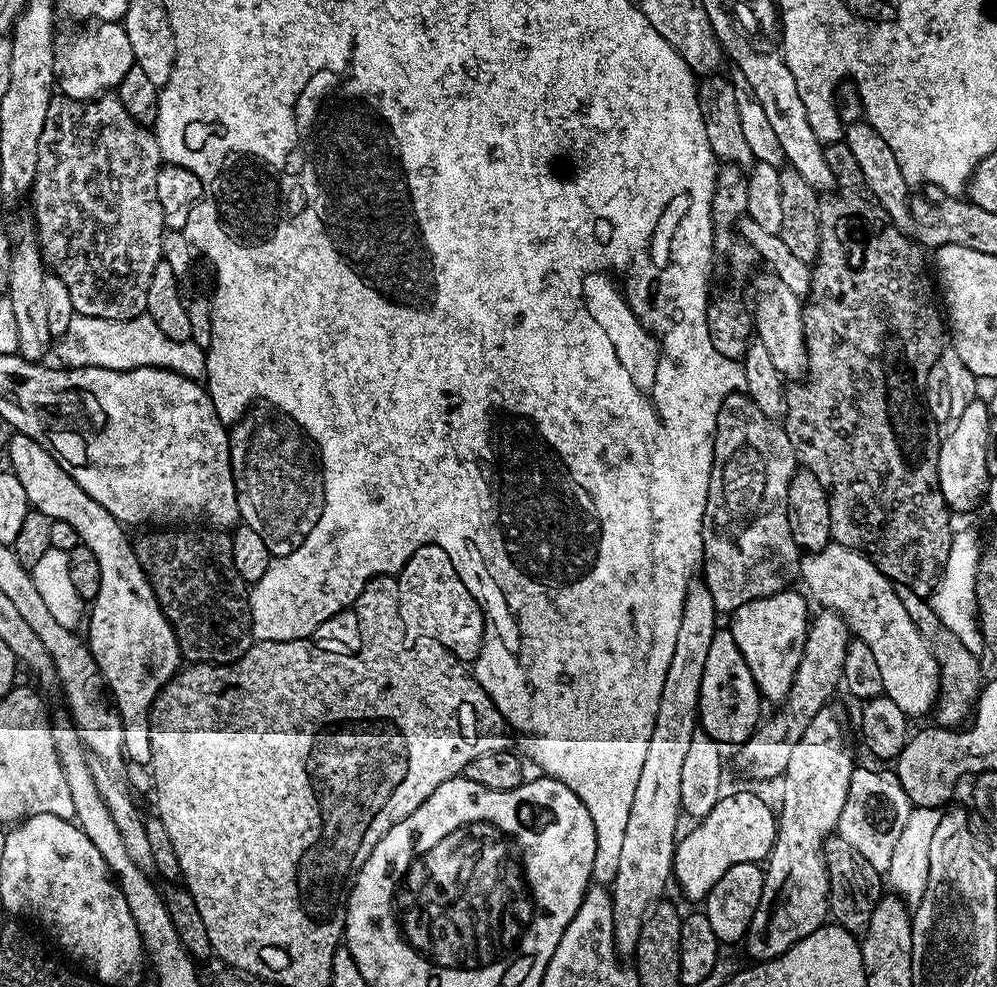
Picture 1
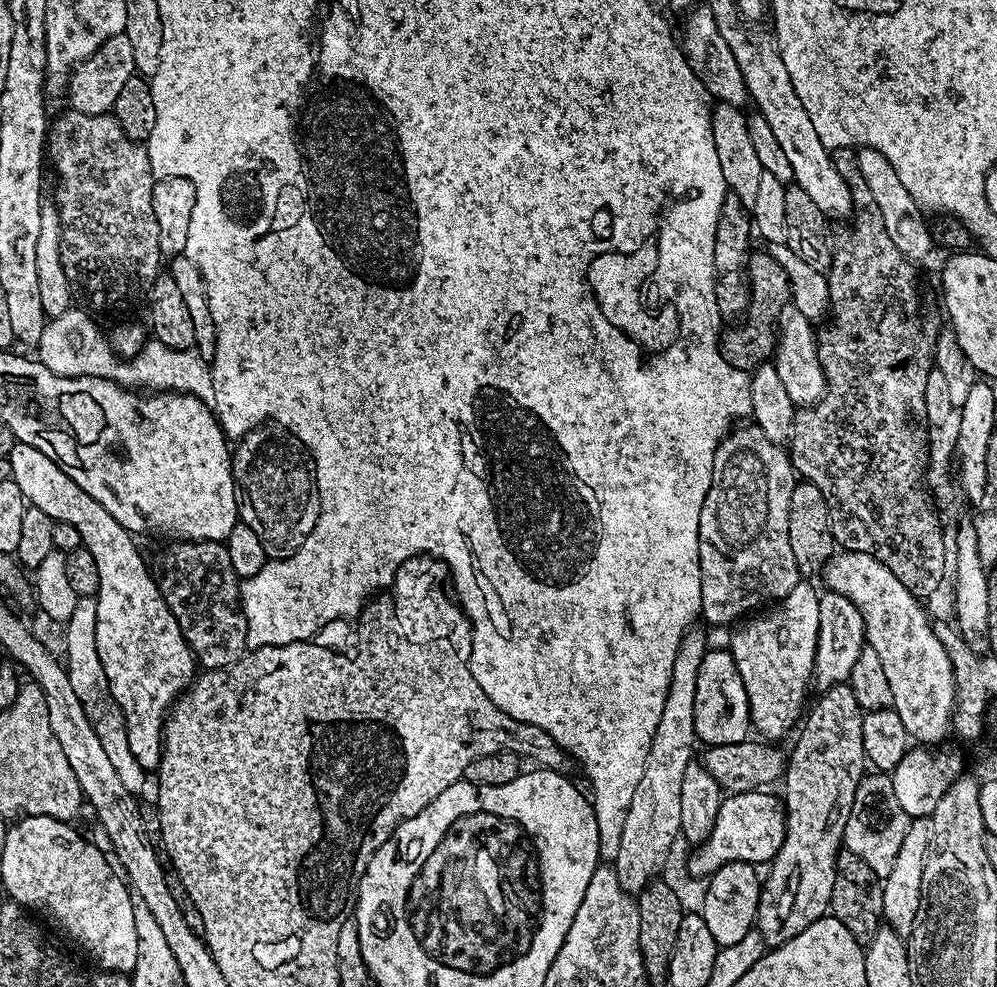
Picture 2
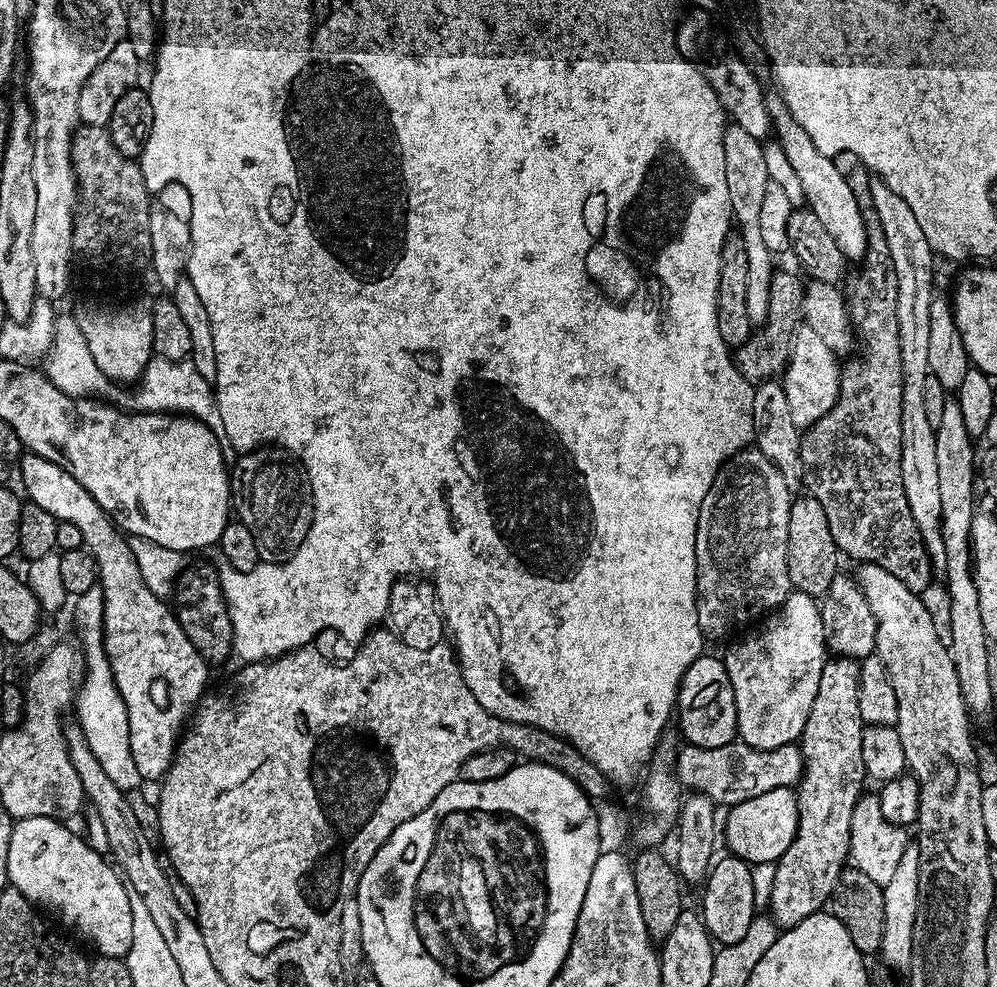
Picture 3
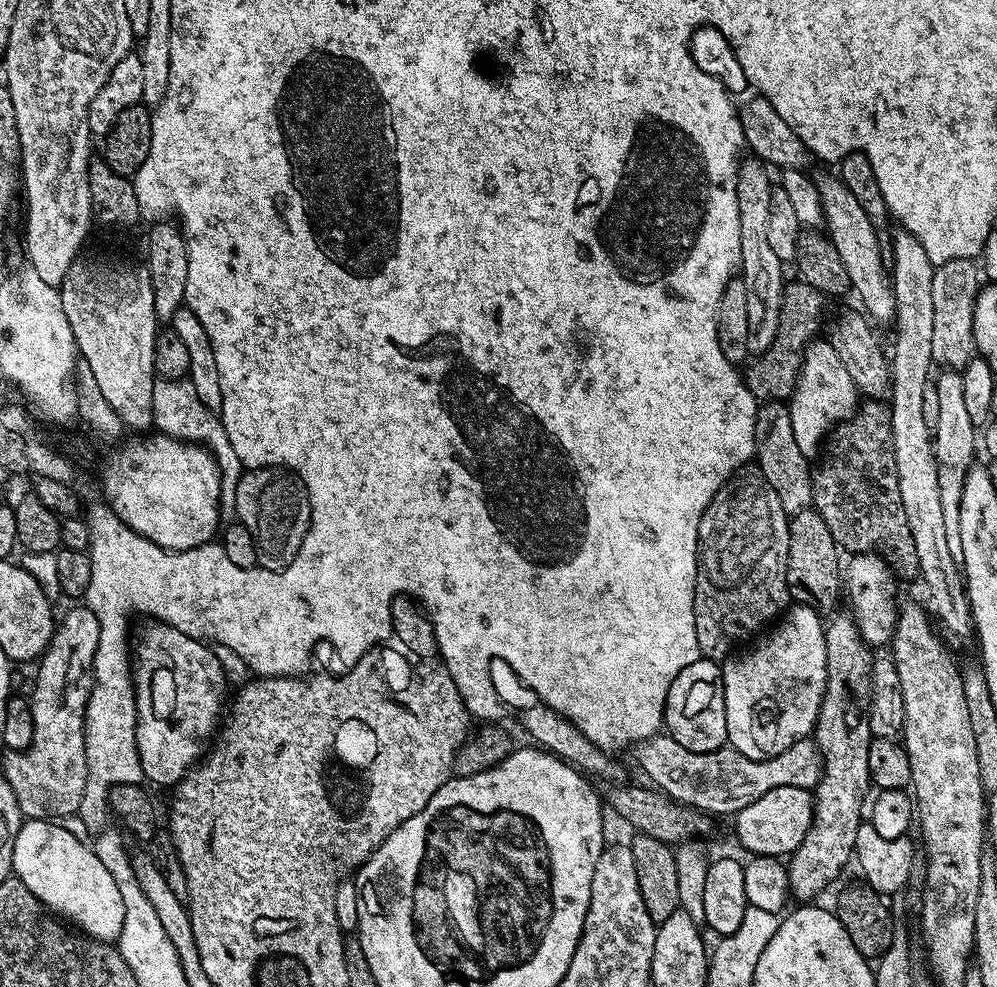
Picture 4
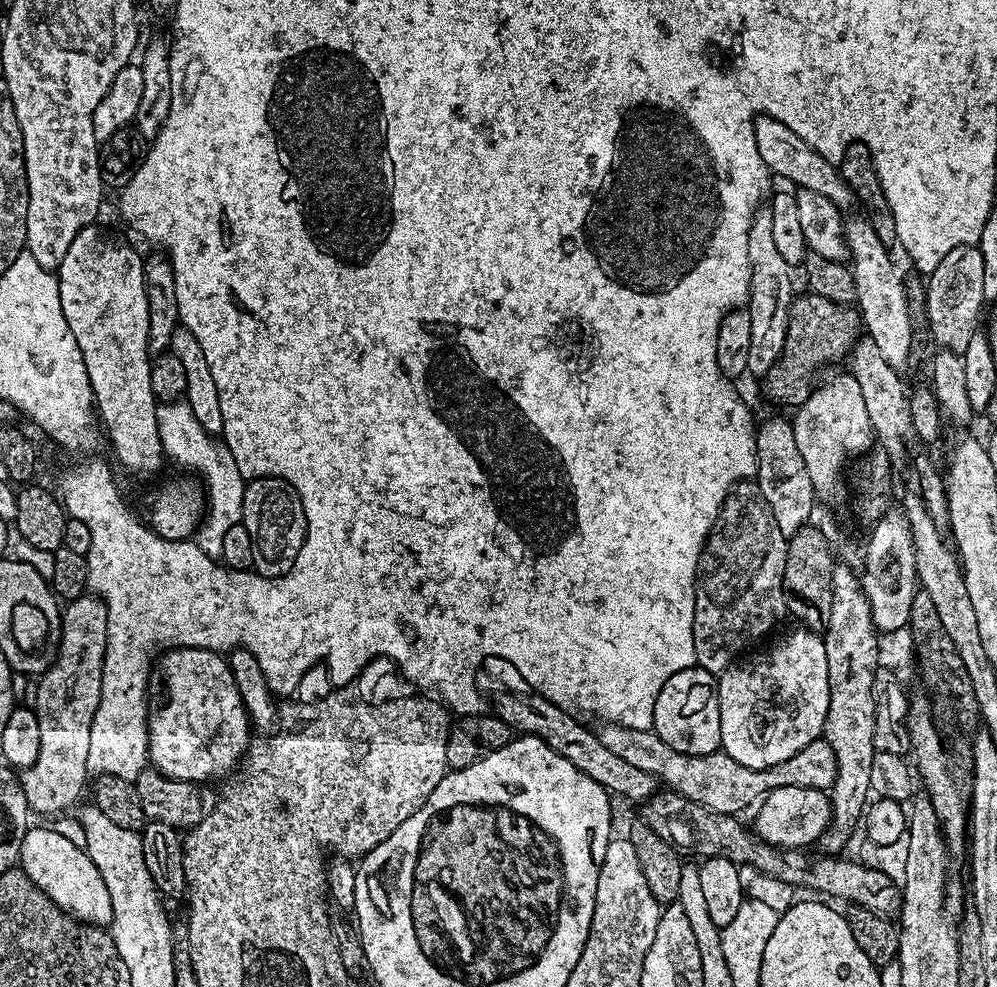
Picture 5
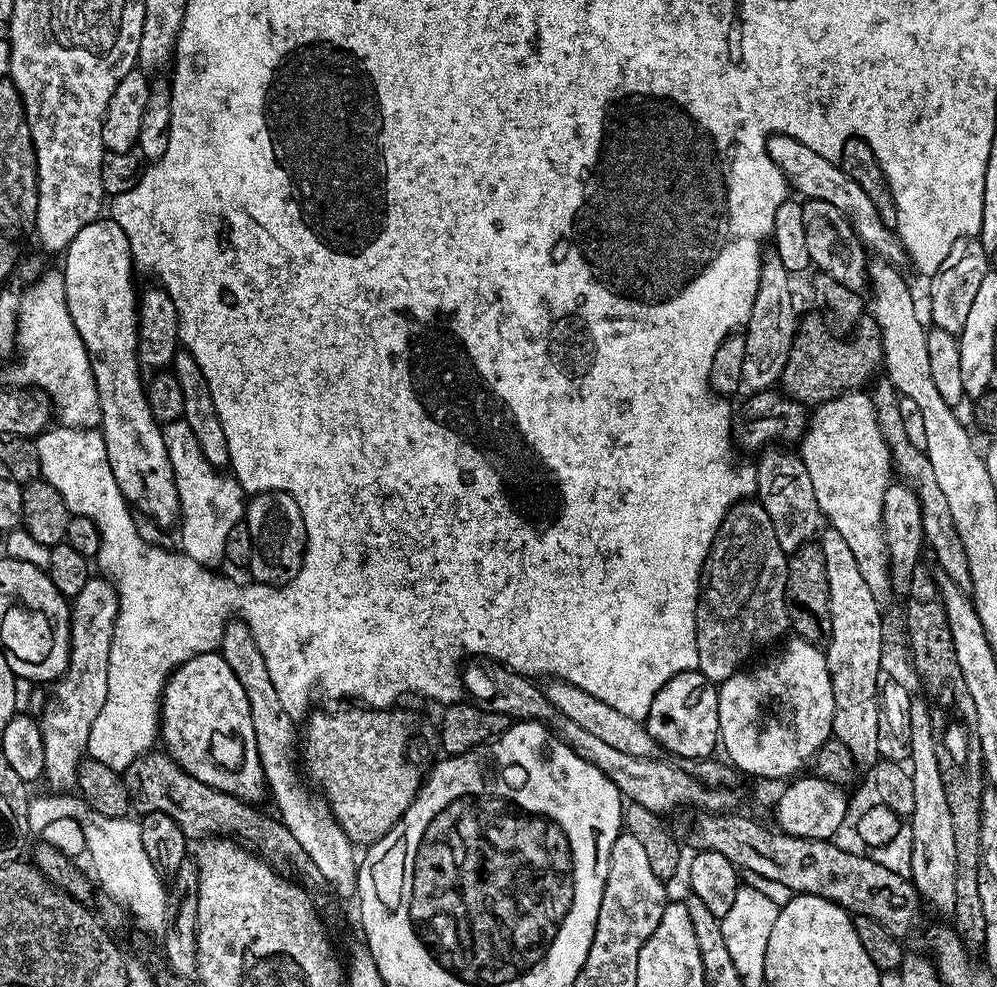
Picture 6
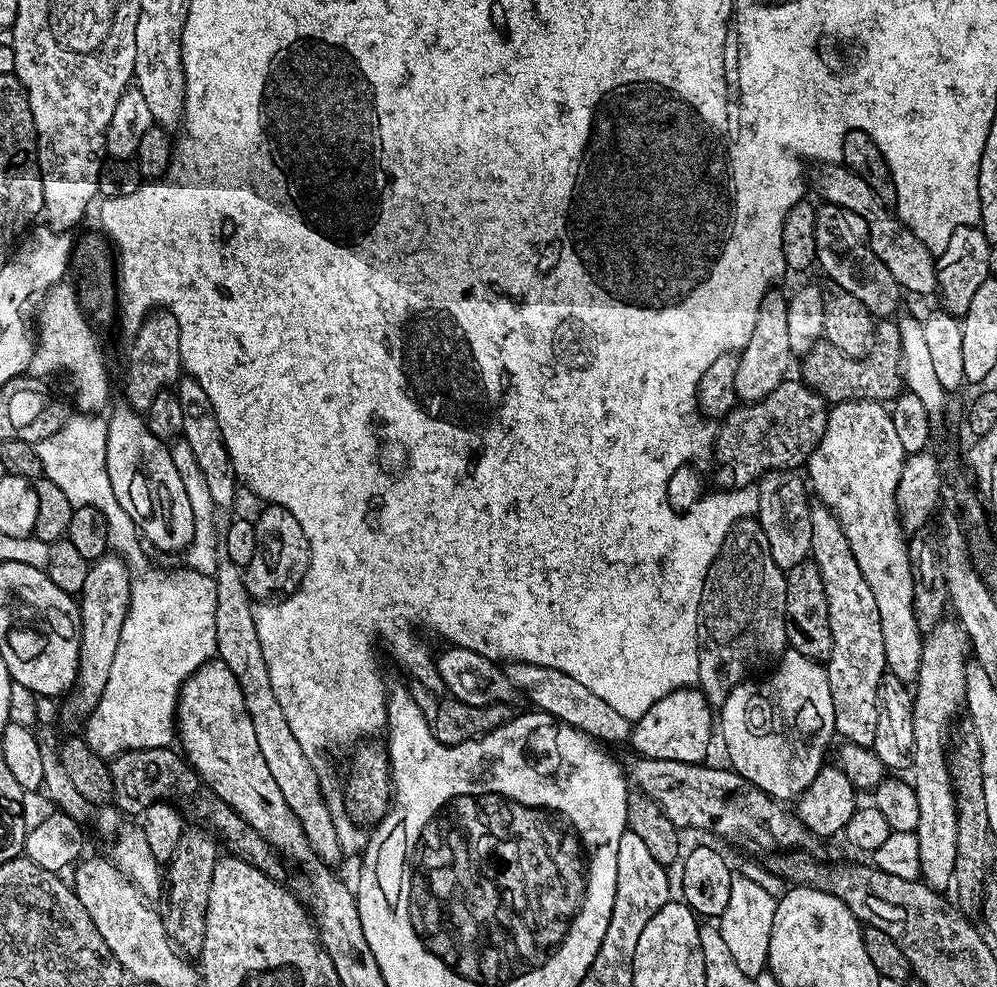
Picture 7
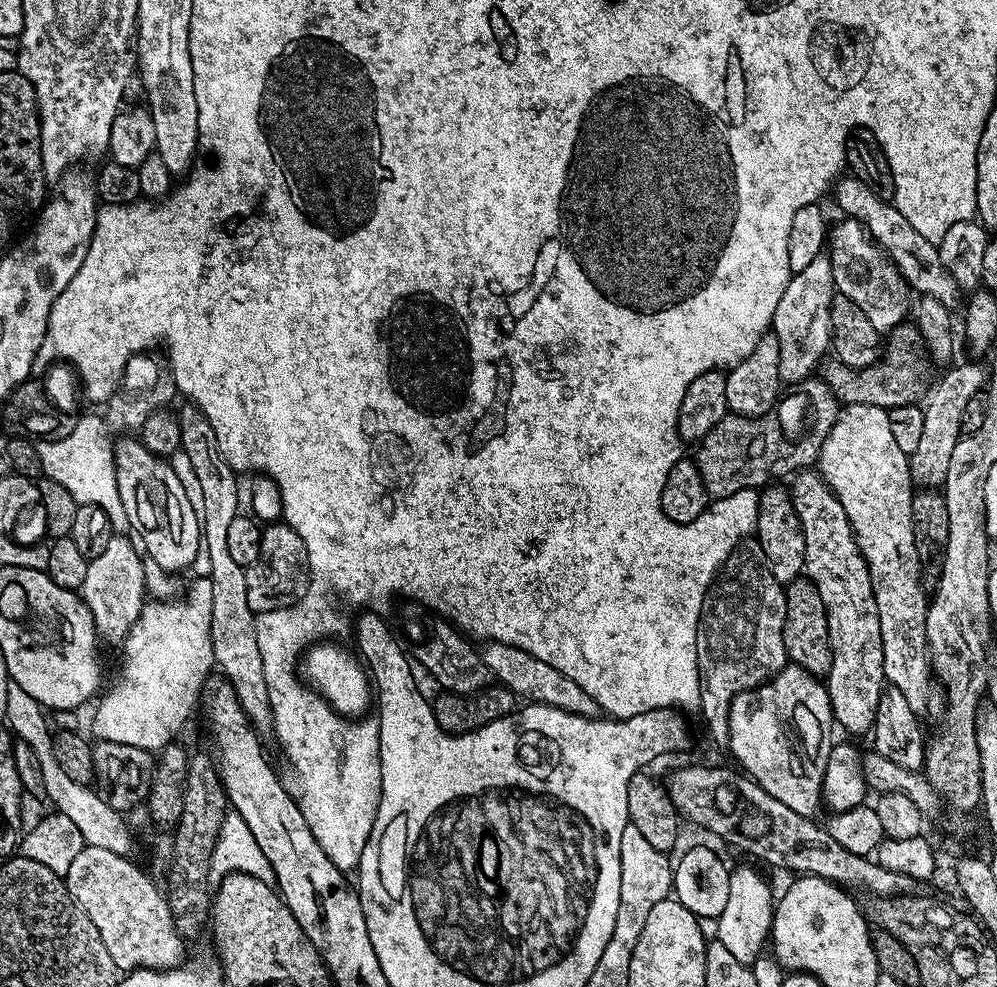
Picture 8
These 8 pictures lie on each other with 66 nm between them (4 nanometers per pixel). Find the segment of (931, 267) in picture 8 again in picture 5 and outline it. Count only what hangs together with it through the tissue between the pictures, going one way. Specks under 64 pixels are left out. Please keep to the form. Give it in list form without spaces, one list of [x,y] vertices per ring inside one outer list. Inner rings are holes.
[[[759,113],[753,120],[753,124],[755,146],[769,173],[792,182],[795,187],[815,190],[818,194],[829,197],[836,208],[842,212],[847,211],[848,207],[857,203],[853,191],[841,178],[839,167],[827,162],[826,158],[822,158],[804,139],[799,138],[798,134],[794,133],[794,130],[790,130],[785,123],[778,122],[772,116]]]

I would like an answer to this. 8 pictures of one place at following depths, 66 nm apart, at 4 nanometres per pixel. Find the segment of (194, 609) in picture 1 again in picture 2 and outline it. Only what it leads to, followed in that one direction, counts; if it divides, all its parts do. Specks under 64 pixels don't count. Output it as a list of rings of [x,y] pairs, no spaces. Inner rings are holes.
[[[186,540],[167,545],[158,568],[160,593],[182,630],[201,669],[228,668],[248,648],[248,627],[240,607],[241,579],[230,566],[227,547],[217,540]]]

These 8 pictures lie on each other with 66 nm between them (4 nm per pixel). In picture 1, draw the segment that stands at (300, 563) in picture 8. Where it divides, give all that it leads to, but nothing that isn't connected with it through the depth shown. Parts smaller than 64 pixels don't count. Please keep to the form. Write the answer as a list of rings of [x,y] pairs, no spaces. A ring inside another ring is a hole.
[[[253,406],[249,408],[235,424],[231,425],[228,445],[230,446],[230,458],[232,459],[232,473],[236,483],[236,501],[240,507],[240,520],[250,530],[258,530],[258,534],[262,534],[262,538],[267,542],[273,557],[289,556],[308,537],[310,530],[314,530],[324,505],[324,474],[318,463],[318,456],[314,451],[313,445],[308,437],[305,436],[304,431],[285,412],[280,412],[277,408],[271,406]]]

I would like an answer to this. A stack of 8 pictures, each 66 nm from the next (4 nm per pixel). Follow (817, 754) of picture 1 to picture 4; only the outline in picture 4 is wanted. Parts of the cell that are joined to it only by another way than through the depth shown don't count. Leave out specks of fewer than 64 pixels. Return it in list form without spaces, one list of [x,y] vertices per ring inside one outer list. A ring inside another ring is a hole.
[[[833,615],[824,630],[826,690],[814,729],[814,739],[824,759],[824,773],[814,789],[812,825],[786,864],[789,893],[797,896],[800,902],[815,901],[812,899],[831,880],[839,878],[840,868],[846,867],[848,860],[850,864],[862,823],[860,811],[864,808],[864,791],[870,788],[868,743],[874,737],[868,729],[868,717],[874,656],[869,645],[860,637],[856,621],[851,615],[840,615]]]

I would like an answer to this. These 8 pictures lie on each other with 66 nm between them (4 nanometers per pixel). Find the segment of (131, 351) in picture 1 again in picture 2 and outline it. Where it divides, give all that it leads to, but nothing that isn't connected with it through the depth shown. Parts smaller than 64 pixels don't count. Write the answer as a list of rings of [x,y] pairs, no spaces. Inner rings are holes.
[[[70,307],[66,314],[53,316],[45,323],[38,359],[51,372],[59,376],[101,376],[125,386],[149,384],[152,392],[185,392],[203,404],[214,405],[212,369],[209,361],[203,360],[195,350],[170,350],[170,346],[162,346],[162,342],[148,338],[139,354],[121,358],[110,347],[105,333],[103,336],[99,326],[87,316],[89,313],[79,307]]]

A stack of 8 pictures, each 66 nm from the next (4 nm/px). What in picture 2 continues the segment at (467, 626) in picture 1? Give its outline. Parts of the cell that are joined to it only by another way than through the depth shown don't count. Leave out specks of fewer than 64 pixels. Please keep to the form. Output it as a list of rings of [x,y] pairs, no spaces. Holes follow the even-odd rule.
[[[427,554],[411,556],[396,571],[396,579],[390,585],[390,599],[396,611],[398,626],[405,629],[409,637],[427,638],[432,642],[449,640],[457,654],[467,658],[473,650],[472,625],[453,593],[446,587],[449,580],[450,573],[444,561]]]

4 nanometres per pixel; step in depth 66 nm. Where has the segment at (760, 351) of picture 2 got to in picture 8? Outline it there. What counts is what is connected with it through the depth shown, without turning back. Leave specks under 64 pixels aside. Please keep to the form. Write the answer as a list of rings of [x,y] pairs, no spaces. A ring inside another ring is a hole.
[[[905,322],[887,333],[882,358],[875,364],[865,368],[851,368],[841,360],[828,358],[822,364],[822,379],[845,405],[866,404],[889,409],[903,404],[915,404],[929,395],[934,380],[931,363],[930,353],[915,323]]]

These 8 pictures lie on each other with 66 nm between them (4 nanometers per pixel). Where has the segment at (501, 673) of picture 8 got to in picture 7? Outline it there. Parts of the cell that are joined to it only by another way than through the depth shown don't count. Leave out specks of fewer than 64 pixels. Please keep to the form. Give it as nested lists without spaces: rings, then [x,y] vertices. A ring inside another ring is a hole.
[[[517,660],[509,663],[506,668],[510,682],[514,682],[517,691],[532,702],[533,709],[550,714],[564,724],[574,726],[595,740],[607,744],[620,744],[629,739],[634,727],[633,721],[628,717],[618,714],[614,706],[604,699],[598,698],[594,690],[582,686],[575,678],[570,678],[562,670],[554,670],[554,666],[534,666],[530,662]]]

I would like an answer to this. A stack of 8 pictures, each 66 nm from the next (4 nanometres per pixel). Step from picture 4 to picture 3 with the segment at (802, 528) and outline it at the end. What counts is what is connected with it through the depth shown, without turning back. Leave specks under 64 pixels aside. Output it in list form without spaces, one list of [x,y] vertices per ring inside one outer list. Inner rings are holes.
[[[811,494],[797,495],[790,506],[790,522],[788,523],[788,573],[793,589],[805,592],[817,598],[823,598],[830,590],[830,582],[838,575],[836,558],[838,551],[835,546],[834,537],[830,534],[829,522],[826,522],[826,510],[822,510],[822,502]]]

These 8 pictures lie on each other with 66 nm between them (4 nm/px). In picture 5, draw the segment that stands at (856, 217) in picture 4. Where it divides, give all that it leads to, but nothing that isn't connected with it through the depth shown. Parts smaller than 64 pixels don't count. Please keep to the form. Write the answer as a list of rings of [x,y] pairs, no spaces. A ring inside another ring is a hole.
[[[867,218],[849,219],[844,225],[844,241],[848,243],[848,254],[854,286],[856,287],[855,307],[862,321],[863,331],[878,345],[878,350],[890,366],[904,370],[908,355],[912,352],[912,323],[914,317],[908,308],[906,280],[900,277],[896,264],[892,261],[889,245],[874,234]]]

